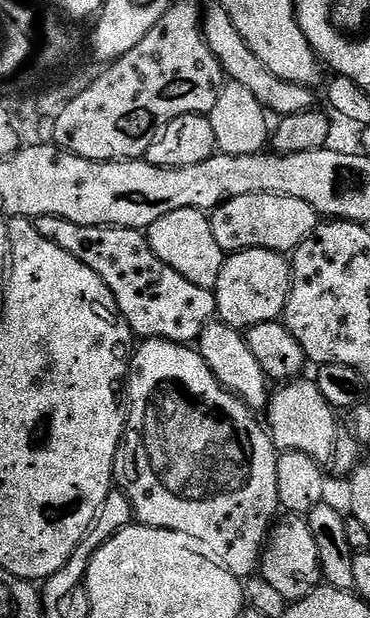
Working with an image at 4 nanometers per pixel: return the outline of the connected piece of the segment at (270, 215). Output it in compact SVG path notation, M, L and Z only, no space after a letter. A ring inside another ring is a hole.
M256 193L221 202L212 210L209 222L211 231L215 231L215 240L226 255L248 249L266 249L289 255L317 230L319 215L315 207L311 207L311 203L303 203L303 199Z

